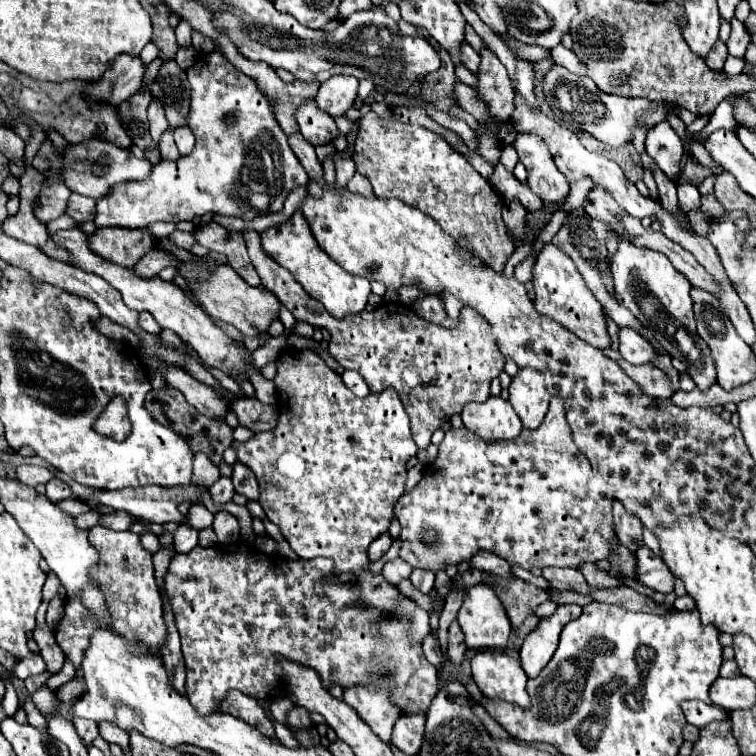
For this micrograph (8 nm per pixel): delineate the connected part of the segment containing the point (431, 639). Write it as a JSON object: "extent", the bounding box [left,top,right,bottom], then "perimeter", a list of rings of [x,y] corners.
{"extent":[423,634,443,666],"perimeter":[[[429,634],[429,636],[423,640],[423,652],[425,652],[425,656],[427,656],[427,660],[429,660],[431,664],[435,664],[435,666],[441,664],[443,654],[441,654],[439,642],[437,642],[437,638],[435,638],[433,634]]]}

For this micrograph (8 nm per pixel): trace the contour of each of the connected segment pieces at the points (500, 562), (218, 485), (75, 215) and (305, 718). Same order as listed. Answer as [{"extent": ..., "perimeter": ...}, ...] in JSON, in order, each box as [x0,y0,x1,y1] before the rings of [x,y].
[{"extent":[471,552,513,578],"perimeter":[[[477,552],[473,558],[471,558],[471,568],[477,568],[477,570],[485,570],[485,572],[491,572],[495,576],[501,576],[501,578],[507,578],[507,576],[513,576],[513,572],[509,570],[509,562],[491,554],[491,552]]]},{"extent":[209,476,235,504],"perimeter":[[[221,476],[221,478],[209,488],[209,492],[211,492],[213,500],[219,504],[219,502],[229,502],[229,500],[233,498],[233,494],[235,494],[235,488],[233,488],[233,484],[231,484],[231,478]]]},{"extent":[67,194,95,224],"perimeter":[[[71,194],[69,202],[67,202],[67,216],[71,216],[77,224],[89,222],[95,218],[95,200],[87,198],[87,196],[79,196],[79,194]]]},{"extent":[287,706,313,728],"perimeter":[[[293,706],[293,710],[289,712],[287,724],[293,726],[293,728],[309,728],[309,726],[313,726],[311,720],[309,720],[309,712],[299,708],[299,706]]]}]

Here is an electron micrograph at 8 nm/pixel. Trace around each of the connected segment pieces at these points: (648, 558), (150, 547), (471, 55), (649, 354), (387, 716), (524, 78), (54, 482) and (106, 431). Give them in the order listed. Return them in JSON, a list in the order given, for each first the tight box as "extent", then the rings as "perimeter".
[{"extent":[637,546,673,594],"perimeter":[[[641,546],[637,552],[637,580],[647,588],[669,594],[673,592],[673,574],[669,572],[667,564],[657,558],[647,546]]]},{"extent":[139,532,161,554],"perimeter":[[[141,532],[139,538],[141,538],[141,546],[143,546],[147,552],[151,552],[151,554],[155,554],[155,552],[161,548],[159,538],[157,538],[153,532]]]},{"extent":[463,44,481,74],"perimeter":[[[463,44],[463,64],[467,70],[471,70],[473,74],[479,72],[479,64],[481,64],[481,56],[469,46],[469,44]]]},{"extent":[617,328,655,366],"perimeter":[[[619,328],[617,336],[619,336],[619,352],[623,360],[639,366],[655,358],[655,350],[651,350],[651,344],[645,338],[641,338],[635,330]]]},{"extent":[345,688,399,744],"perimeter":[[[367,688],[345,690],[345,702],[359,714],[363,722],[385,742],[389,744],[393,724],[399,718],[399,710],[389,702],[383,692],[371,692]]]},{"extent":[515,58,537,108],"perimeter":[[[517,58],[517,72],[515,72],[517,90],[519,90],[519,94],[521,94],[527,102],[531,102],[531,106],[537,108],[537,104],[535,104],[535,94],[533,94],[533,76],[535,76],[535,74],[533,74],[531,62]]]},{"extent":[45,478,71,502],"perimeter":[[[51,478],[47,484],[45,484],[45,488],[47,488],[47,498],[51,500],[51,502],[59,502],[59,500],[65,500],[65,498],[71,498],[71,488],[65,484],[65,482],[61,482],[59,478]]]},{"extent":[93,396,131,440],"perimeter":[[[113,396],[105,410],[99,414],[99,418],[93,424],[93,430],[113,438],[113,440],[125,440],[131,434],[131,422],[127,416],[127,404],[123,396]]]}]

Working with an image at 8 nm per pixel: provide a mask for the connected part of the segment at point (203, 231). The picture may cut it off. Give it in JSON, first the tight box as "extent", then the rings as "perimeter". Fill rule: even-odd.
{"extent":[195,222,261,286],"perimeter":[[[209,222],[203,228],[197,228],[195,232],[195,240],[197,244],[201,244],[207,250],[225,254],[229,264],[233,266],[233,270],[249,284],[249,286],[261,286],[261,280],[249,260],[247,254],[247,246],[243,240],[243,232],[231,232],[225,230],[223,226]]]}

